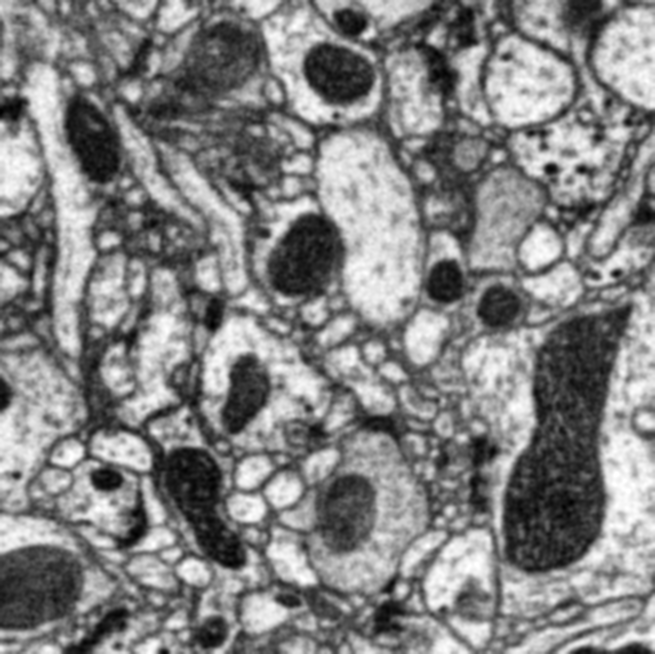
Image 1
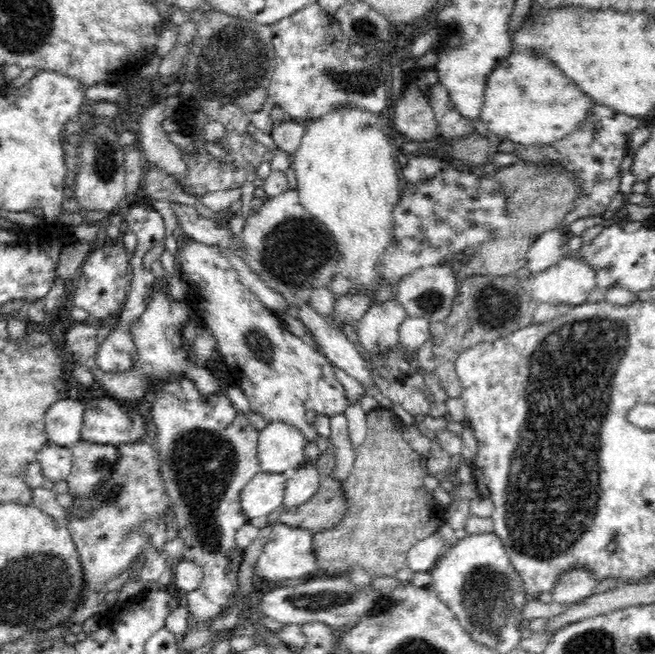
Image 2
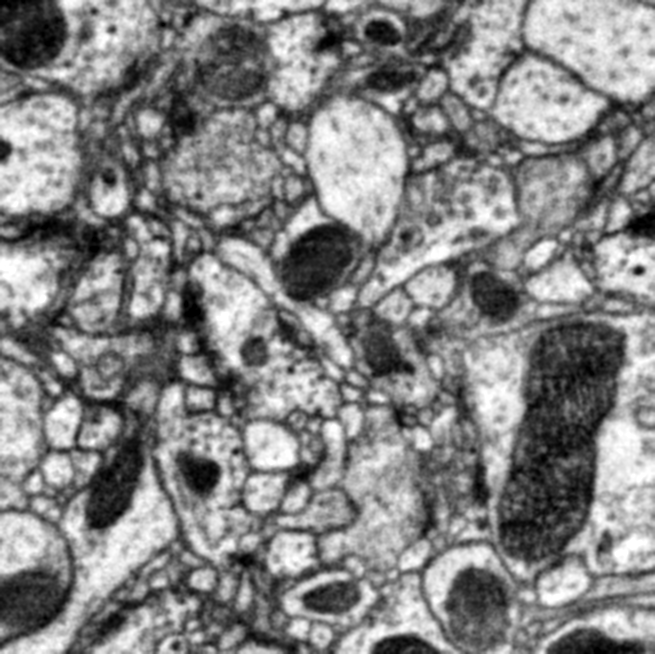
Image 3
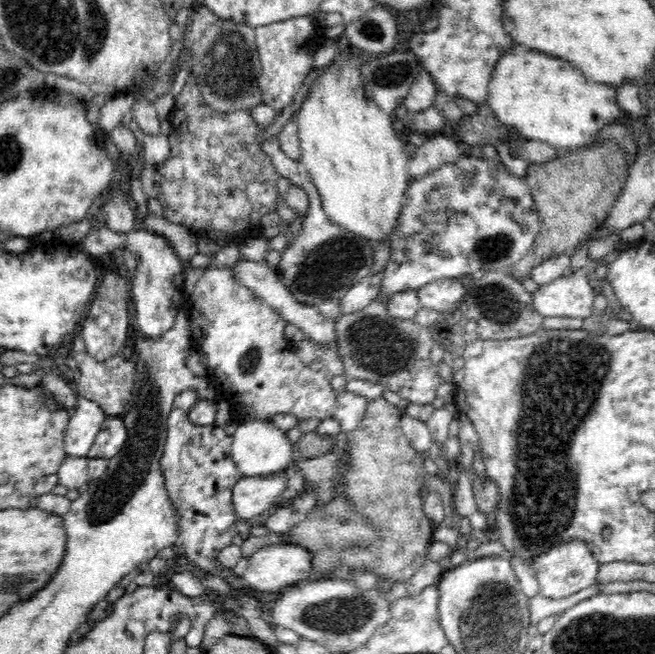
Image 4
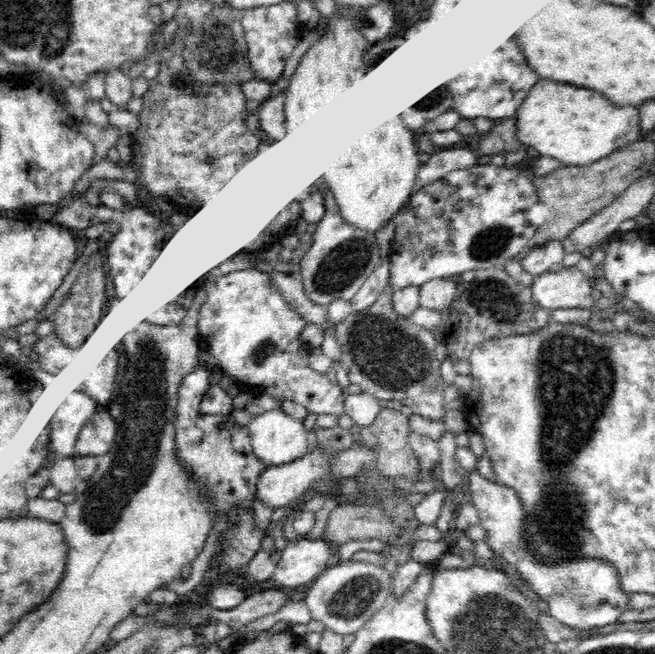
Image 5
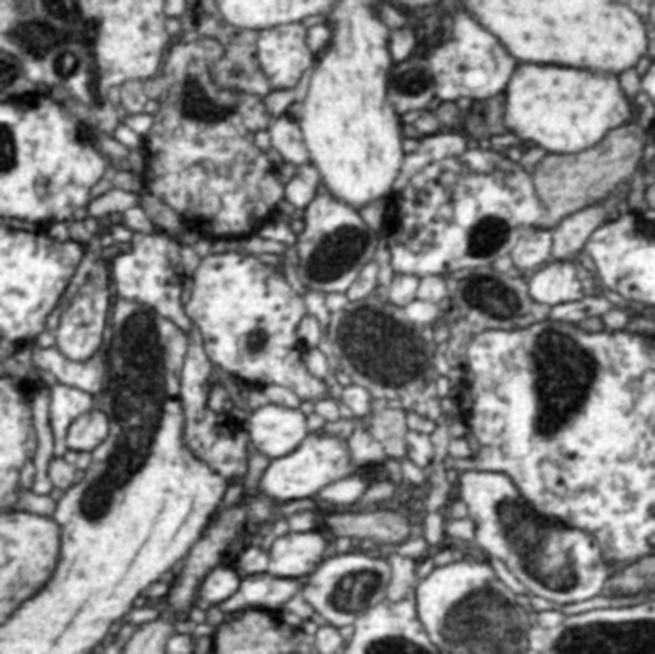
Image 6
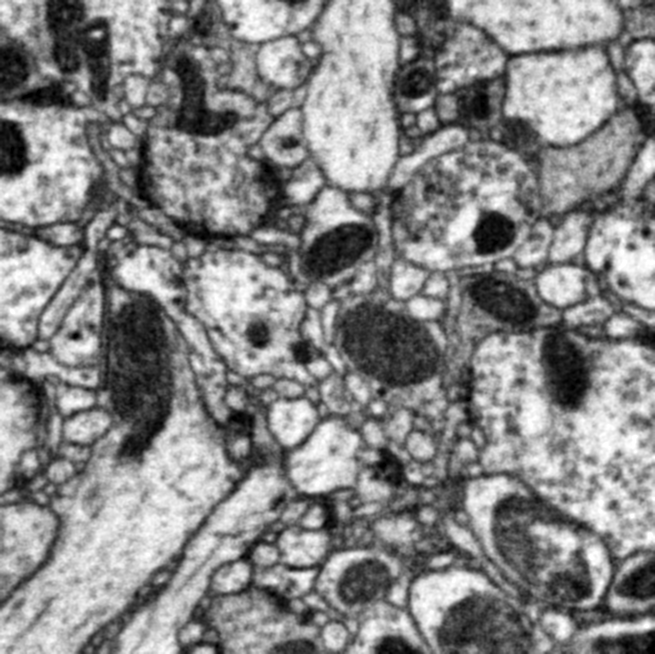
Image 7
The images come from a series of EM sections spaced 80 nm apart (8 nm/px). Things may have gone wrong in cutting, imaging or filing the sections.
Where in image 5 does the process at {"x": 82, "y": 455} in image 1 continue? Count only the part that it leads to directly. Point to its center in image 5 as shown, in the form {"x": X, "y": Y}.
{"x": 74, "y": 409}

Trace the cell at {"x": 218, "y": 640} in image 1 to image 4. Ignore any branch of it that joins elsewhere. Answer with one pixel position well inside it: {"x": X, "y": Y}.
{"x": 198, "y": 473}

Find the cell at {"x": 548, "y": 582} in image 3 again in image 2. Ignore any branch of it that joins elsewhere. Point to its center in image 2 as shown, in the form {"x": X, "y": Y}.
{"x": 573, "y": 583}

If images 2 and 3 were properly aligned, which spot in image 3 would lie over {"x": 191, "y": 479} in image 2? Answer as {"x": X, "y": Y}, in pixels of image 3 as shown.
{"x": 183, "y": 486}

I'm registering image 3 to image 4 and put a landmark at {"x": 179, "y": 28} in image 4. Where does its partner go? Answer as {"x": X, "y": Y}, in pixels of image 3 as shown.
{"x": 176, "y": 28}

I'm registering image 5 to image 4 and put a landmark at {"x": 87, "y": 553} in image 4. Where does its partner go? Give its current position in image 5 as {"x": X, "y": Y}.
{"x": 94, "y": 567}

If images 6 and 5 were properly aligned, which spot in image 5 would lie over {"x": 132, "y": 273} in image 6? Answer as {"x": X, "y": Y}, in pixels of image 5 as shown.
{"x": 121, "y": 262}

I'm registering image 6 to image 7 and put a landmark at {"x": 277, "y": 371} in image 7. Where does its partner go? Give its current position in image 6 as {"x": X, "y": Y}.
{"x": 270, "y": 374}

